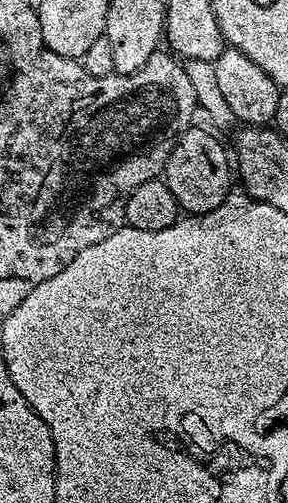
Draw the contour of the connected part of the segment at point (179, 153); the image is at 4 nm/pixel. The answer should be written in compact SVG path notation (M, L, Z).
M192 125L180 135L169 153L162 173L173 197L177 197L180 208L187 215L204 215L217 209L217 205L225 201L227 192L233 187L233 163L229 158L228 148L226 151L222 141L217 136L210 135L215 133L206 126L199 126Z

